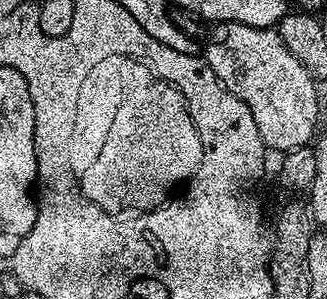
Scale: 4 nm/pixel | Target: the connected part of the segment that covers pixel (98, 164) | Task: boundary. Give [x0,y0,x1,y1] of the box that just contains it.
[68,55,203,213]

